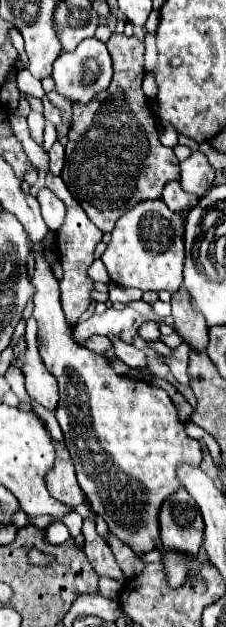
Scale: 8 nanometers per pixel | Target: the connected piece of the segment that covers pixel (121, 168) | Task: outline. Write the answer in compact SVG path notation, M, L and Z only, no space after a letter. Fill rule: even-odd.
M112 33L112 37L106 41L112 65L114 65L114 77L106 91L92 97L88 105L80 105L78 101L72 103L72 125L68 133L68 145L66 145L66 165L62 169L62 179L66 187L70 189L72 197L82 205L86 215L96 223L96 227L102 233L112 233L116 217L120 217L124 211L134 207L138 201L146 199L160 199L162 189L168 181L180 179L180 161L176 159L174 151L164 147L158 141L158 129L156 129L156 117L150 111L148 99L142 91L142 77L144 77L144 43L136 37L126 37Z

